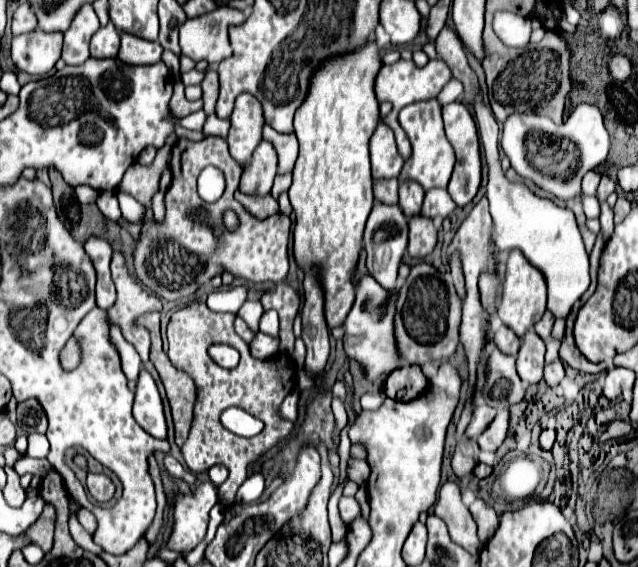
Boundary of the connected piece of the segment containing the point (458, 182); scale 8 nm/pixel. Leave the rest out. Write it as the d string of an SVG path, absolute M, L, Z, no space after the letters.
M453 101L453 103L449 103L449 105L443 107L443 123L445 123L447 139L453 145L455 155L457 155L455 169L453 169L453 177L449 181L447 191L453 197L453 201L457 203L457 207L465 207L475 197L475 193L479 189L479 183L481 183L481 159L479 159L477 127L475 127L475 121L473 121L471 111L461 101Z

